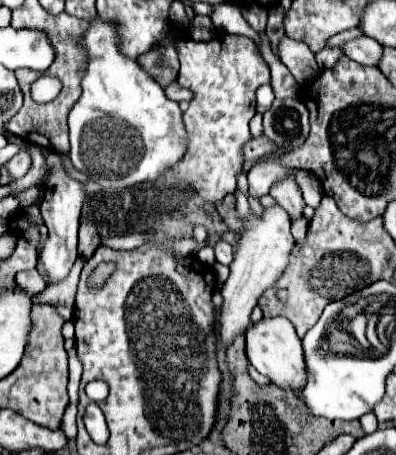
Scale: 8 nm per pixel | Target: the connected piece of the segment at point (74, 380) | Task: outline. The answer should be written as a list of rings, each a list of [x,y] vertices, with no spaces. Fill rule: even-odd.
[[[67,339],[64,342],[65,350],[68,354],[68,365],[69,365],[69,380],[68,380],[68,395],[69,402],[78,404],[79,402],[79,385],[82,376],[83,366],[77,355],[75,347],[75,339]]]

